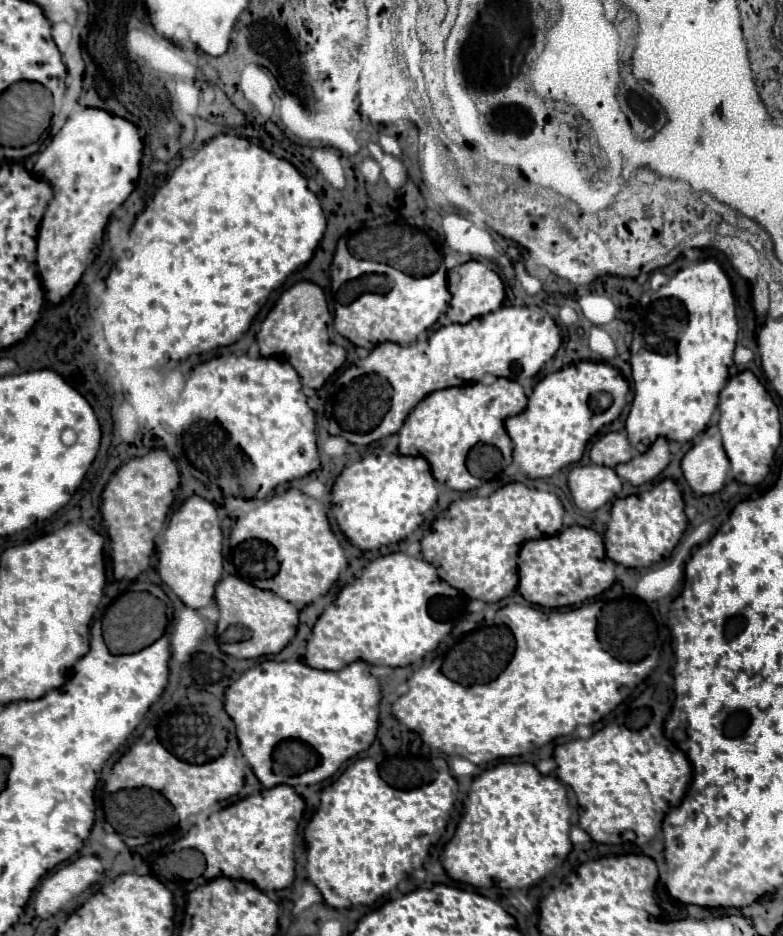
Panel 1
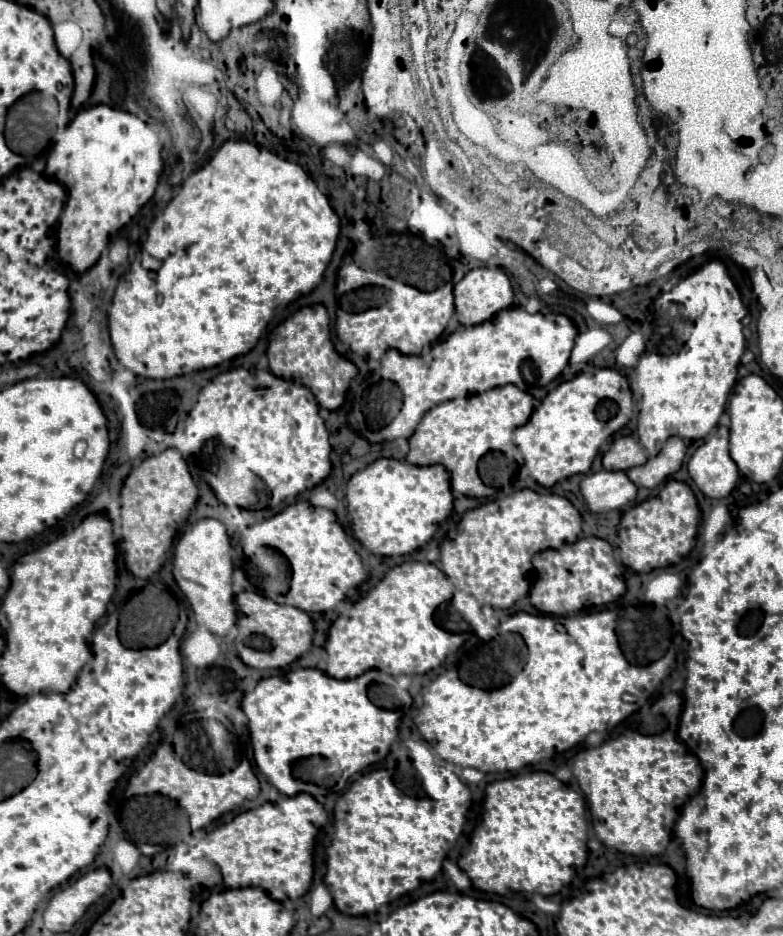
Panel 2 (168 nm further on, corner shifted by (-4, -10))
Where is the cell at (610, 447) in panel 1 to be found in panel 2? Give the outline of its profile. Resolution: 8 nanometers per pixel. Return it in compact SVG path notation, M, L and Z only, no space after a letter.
M622 436L604 454L602 464L604 464L604 470L622 470L622 472L626 472L634 466L644 464L646 460L648 458L646 458L642 446L638 444L638 440L632 438L632 436Z

